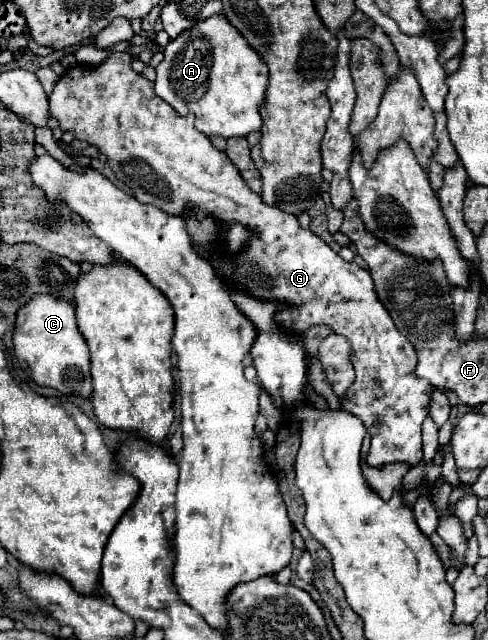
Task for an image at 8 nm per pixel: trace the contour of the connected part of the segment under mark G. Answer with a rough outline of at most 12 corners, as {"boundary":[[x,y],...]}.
{"boundary":[[130,52],[66,68],[62,132],[136,200],[256,232],[212,260],[352,342],[366,462],[422,460],[432,386],[368,270],[262,202]]}

